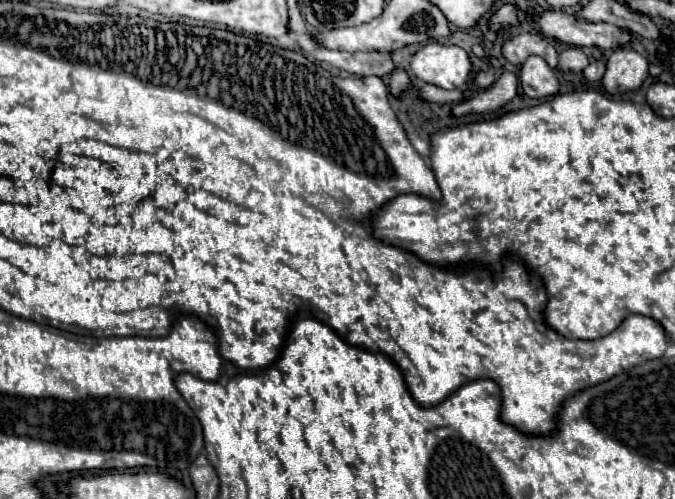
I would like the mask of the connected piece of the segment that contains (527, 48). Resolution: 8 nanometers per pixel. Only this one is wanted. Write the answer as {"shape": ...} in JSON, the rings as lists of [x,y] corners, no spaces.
{"shape":[[[517,34],[503,46],[503,54],[509,62],[521,64],[527,56],[541,56],[551,68],[557,66],[557,50],[541,34]]]}

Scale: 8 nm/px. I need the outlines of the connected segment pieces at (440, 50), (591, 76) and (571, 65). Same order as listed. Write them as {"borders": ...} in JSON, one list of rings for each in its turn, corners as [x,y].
{"borders":[[[[429,42],[413,54],[411,72],[427,84],[453,90],[467,82],[471,62],[469,54],[459,46]]],[[[601,60],[591,62],[591,64],[585,68],[585,78],[587,78],[589,82],[601,80],[601,78],[603,78],[603,74],[605,74],[605,64],[603,64]]],[[[565,48],[559,54],[559,70],[563,72],[581,72],[589,64],[587,56],[583,54],[581,48]]]]}

